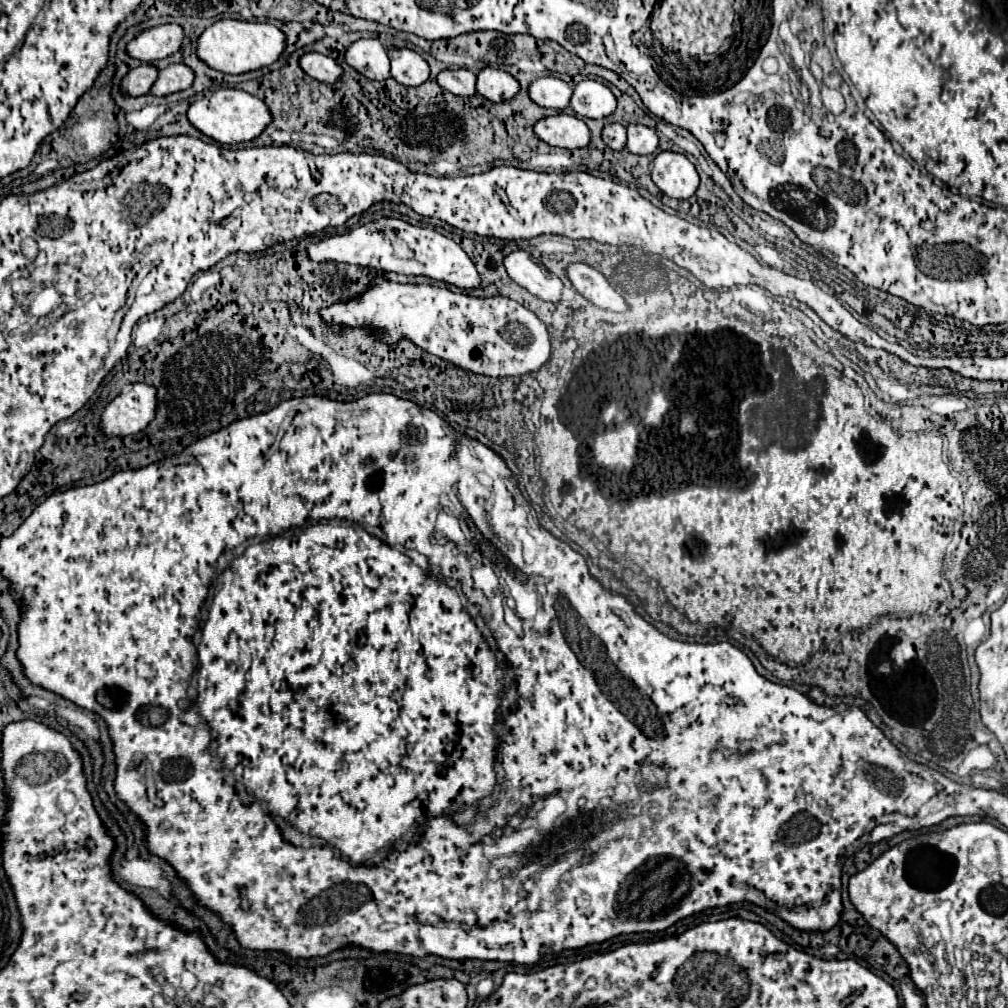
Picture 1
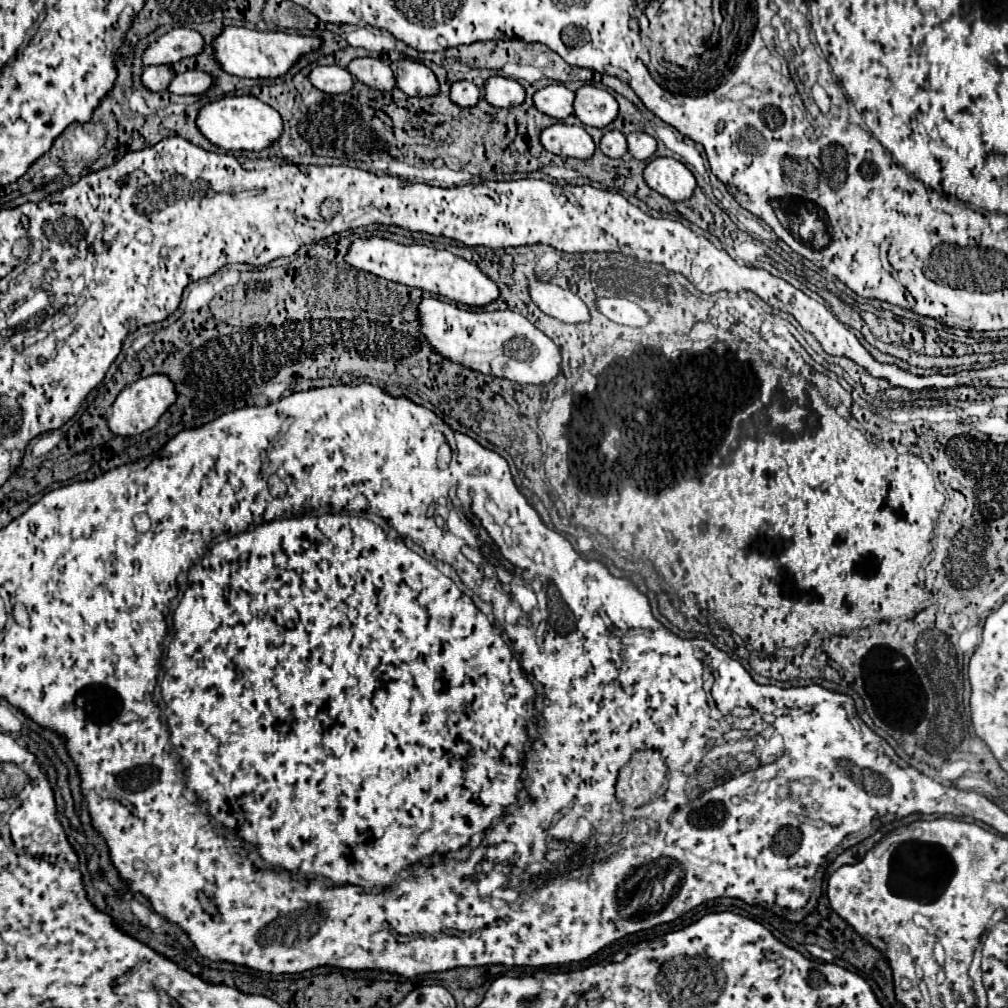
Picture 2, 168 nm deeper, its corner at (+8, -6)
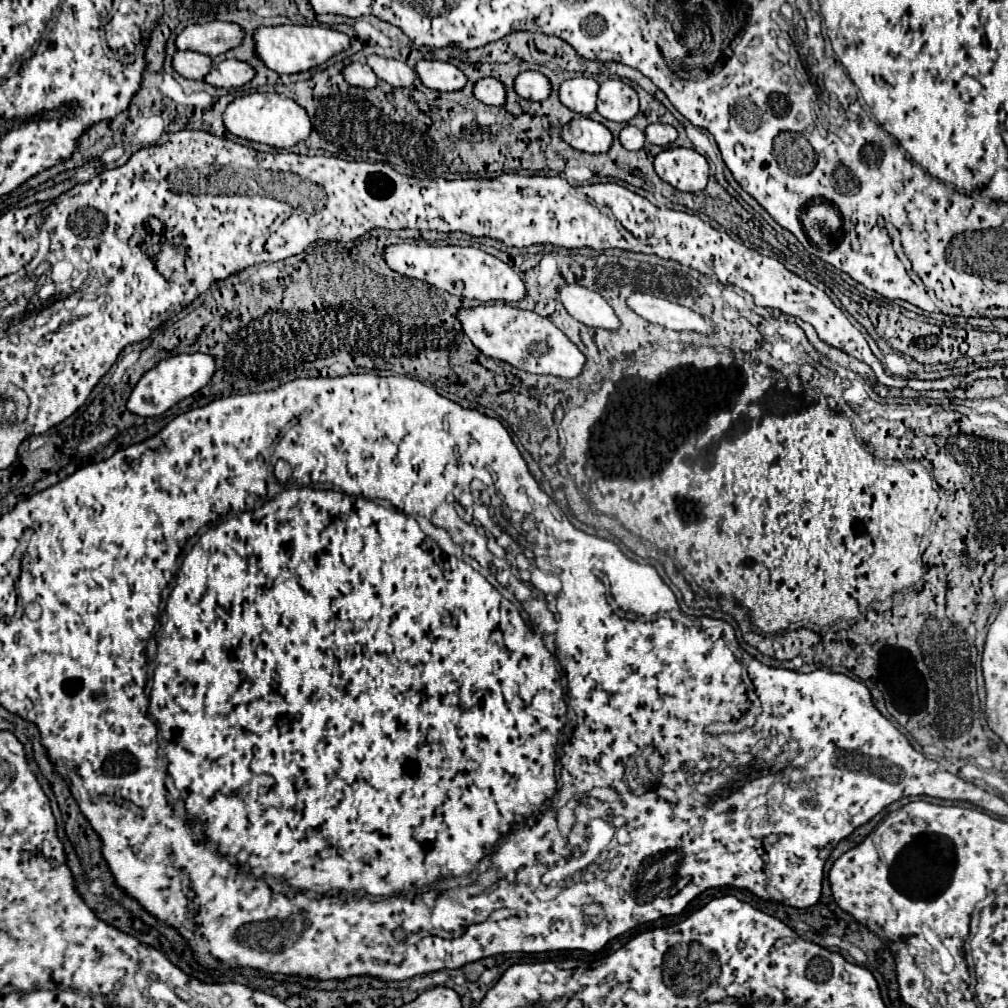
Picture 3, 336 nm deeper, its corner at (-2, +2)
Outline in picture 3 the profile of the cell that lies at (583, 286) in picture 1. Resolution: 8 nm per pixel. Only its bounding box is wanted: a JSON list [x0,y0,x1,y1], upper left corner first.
[627,293,715,335]

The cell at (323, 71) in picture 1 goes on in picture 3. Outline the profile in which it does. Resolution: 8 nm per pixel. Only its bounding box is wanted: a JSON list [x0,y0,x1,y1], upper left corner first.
[343,63,379,89]

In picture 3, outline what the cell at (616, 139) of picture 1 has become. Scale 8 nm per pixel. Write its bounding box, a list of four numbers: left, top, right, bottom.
[619,125,645,151]

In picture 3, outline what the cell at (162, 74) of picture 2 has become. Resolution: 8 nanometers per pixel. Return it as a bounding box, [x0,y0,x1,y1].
[173,51,213,79]

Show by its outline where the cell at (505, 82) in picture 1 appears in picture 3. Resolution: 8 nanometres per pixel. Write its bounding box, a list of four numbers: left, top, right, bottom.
[515,71,551,101]

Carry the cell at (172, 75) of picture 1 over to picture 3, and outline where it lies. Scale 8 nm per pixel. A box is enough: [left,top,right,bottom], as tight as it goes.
[205,59,255,89]

